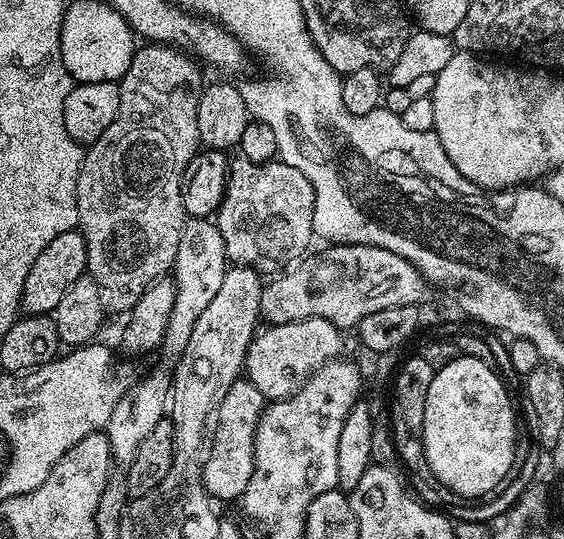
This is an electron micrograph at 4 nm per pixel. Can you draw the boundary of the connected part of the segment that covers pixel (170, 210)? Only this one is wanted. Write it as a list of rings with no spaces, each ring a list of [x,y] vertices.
[[[142,44],[137,47],[132,56],[132,64],[128,64],[128,72],[122,77],[121,82],[117,83],[118,88],[118,111],[116,116],[112,120],[112,124],[108,124],[108,128],[104,128],[104,132],[94,142],[89,143],[88,149],[82,155],[82,163],[80,164],[80,172],[78,173],[78,179],[76,180],[76,208],[78,209],[78,225],[77,229],[82,231],[84,240],[86,241],[86,274],[94,279],[99,290],[104,295],[104,302],[107,307],[110,306],[114,310],[122,310],[122,312],[129,312],[131,308],[136,304],[136,300],[140,300],[140,296],[144,296],[144,292],[150,285],[152,285],[157,278],[167,277],[174,269],[174,261],[176,260],[176,252],[180,248],[180,232],[186,226],[188,221],[188,215],[185,210],[185,206],[182,203],[181,198],[181,182],[184,176],[185,166],[188,165],[189,161],[197,154],[200,150],[200,143],[198,140],[198,125],[196,124],[196,108],[200,104],[200,96],[204,89],[204,81],[202,82],[202,74],[198,71],[199,63],[195,61],[189,53],[183,52],[175,47],[168,46],[165,44]]]

